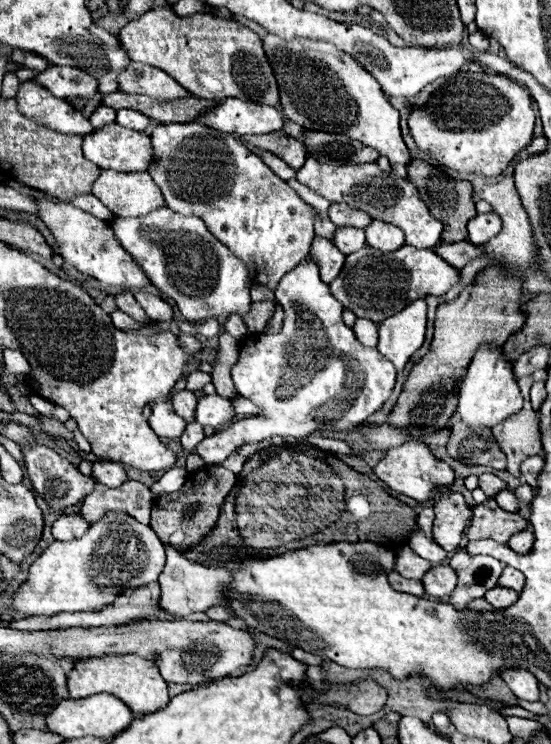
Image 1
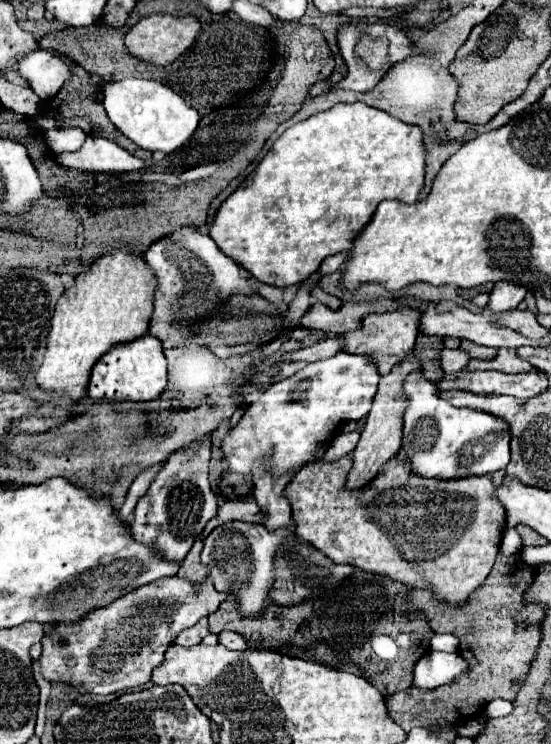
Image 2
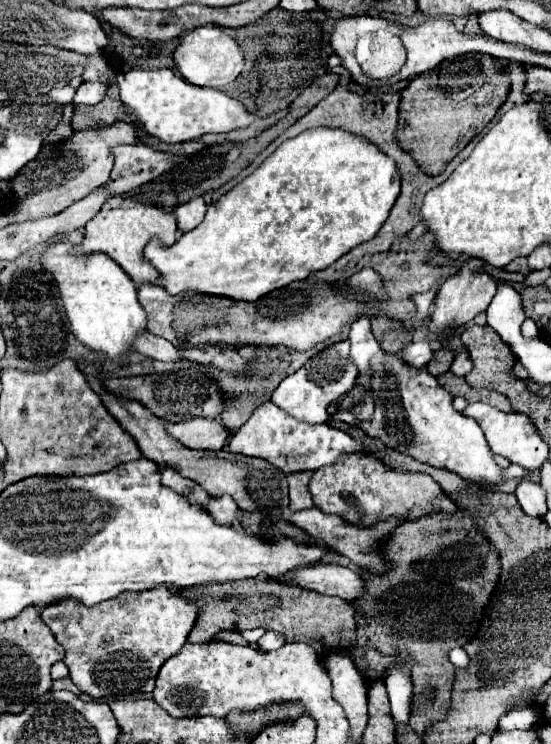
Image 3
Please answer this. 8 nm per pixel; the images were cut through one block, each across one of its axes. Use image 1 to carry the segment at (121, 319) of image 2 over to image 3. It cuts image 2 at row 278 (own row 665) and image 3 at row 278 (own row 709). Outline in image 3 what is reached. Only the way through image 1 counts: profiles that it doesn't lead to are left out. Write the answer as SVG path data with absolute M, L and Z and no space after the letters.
M114 196L106 200L106 204L100 208L100 212L86 224L86 236L80 244L82 254L92 252L104 252L110 256L128 276L134 284L158 284L160 276L156 268L144 260L144 248L150 240L158 238L164 246L170 246L176 242L176 218L172 212L164 212L152 204L138 204L126 198Z

